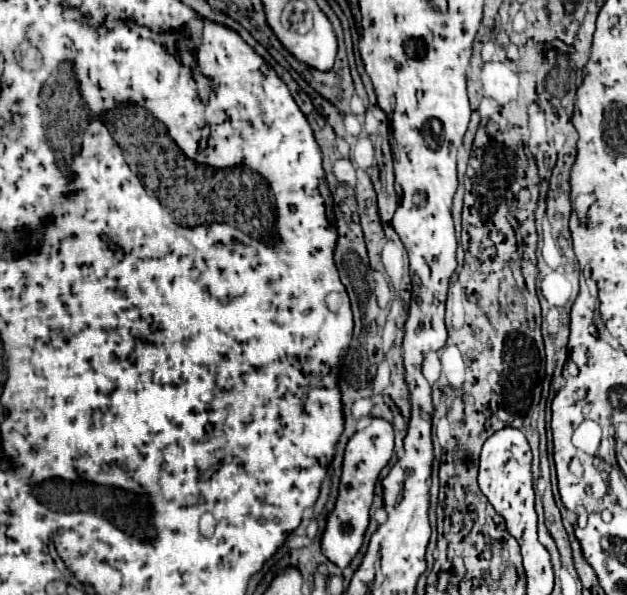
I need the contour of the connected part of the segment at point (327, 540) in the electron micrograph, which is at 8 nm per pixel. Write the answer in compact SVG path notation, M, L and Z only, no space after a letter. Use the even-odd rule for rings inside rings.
M373 418L365 430L355 432L347 442L339 498L333 512L329 514L327 528L321 540L323 554L339 568L347 568L363 544L363 536L369 526L369 510L375 494L375 484L381 470L389 464L391 456L393 456L393 426L383 418Z

